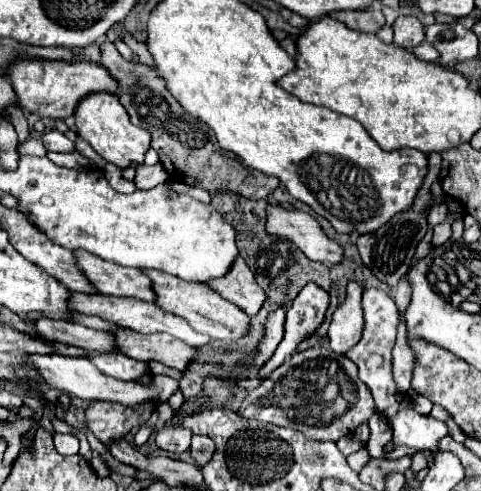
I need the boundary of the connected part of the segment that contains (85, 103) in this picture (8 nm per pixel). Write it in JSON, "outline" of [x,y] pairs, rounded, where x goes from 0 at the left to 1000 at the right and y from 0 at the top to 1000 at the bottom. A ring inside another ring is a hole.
{"outline":[[[210,185],[210,189],[185,189],[185,198],[173,198],[156,222],[156,255],[160,255],[160,275],[177,283],[227,332],[239,332],[243,340],[268,340],[268,332],[277,328],[297,332],[314,279],[306,267],[272,251],[260,218],[247,210],[247,198],[239,189]]]}

